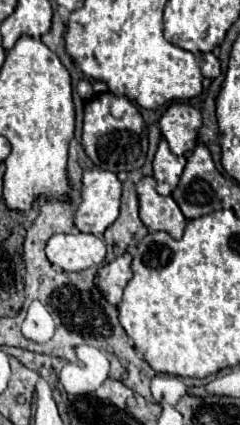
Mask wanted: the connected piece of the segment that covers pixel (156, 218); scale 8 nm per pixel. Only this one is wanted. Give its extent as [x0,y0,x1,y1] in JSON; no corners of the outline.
[135,176,185,238]

